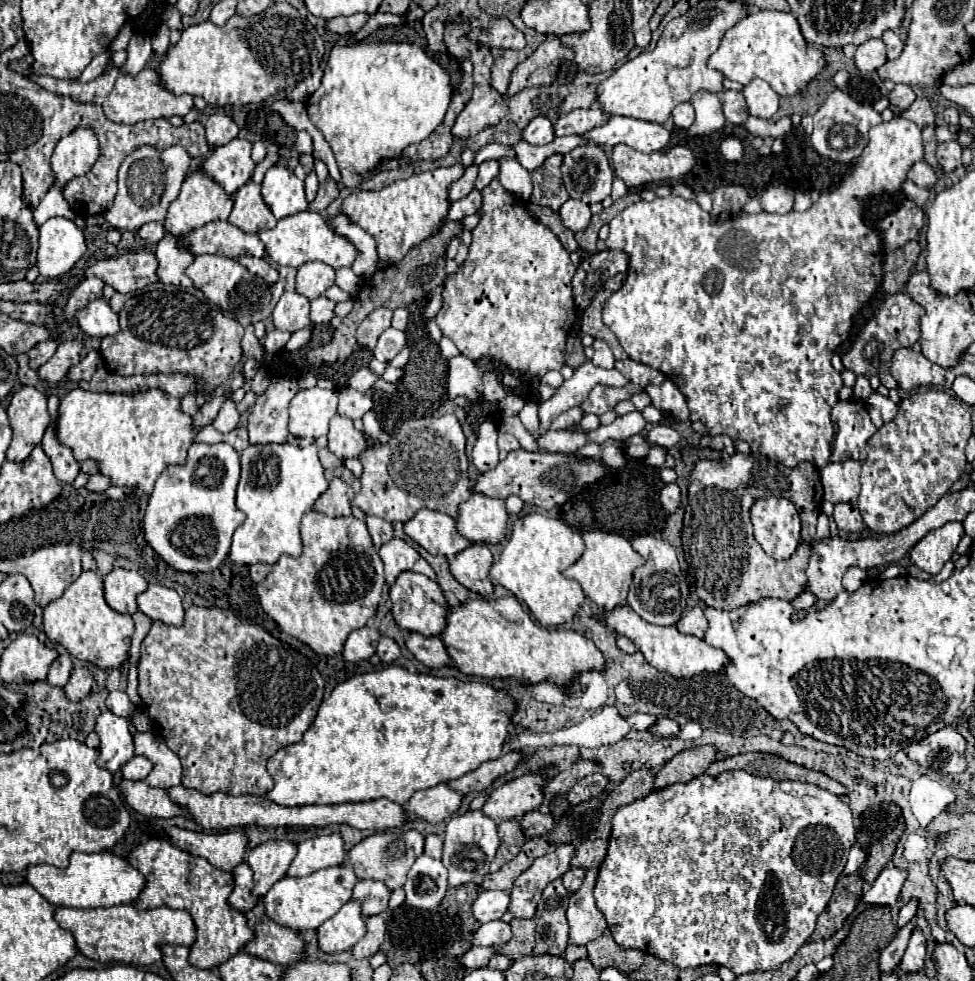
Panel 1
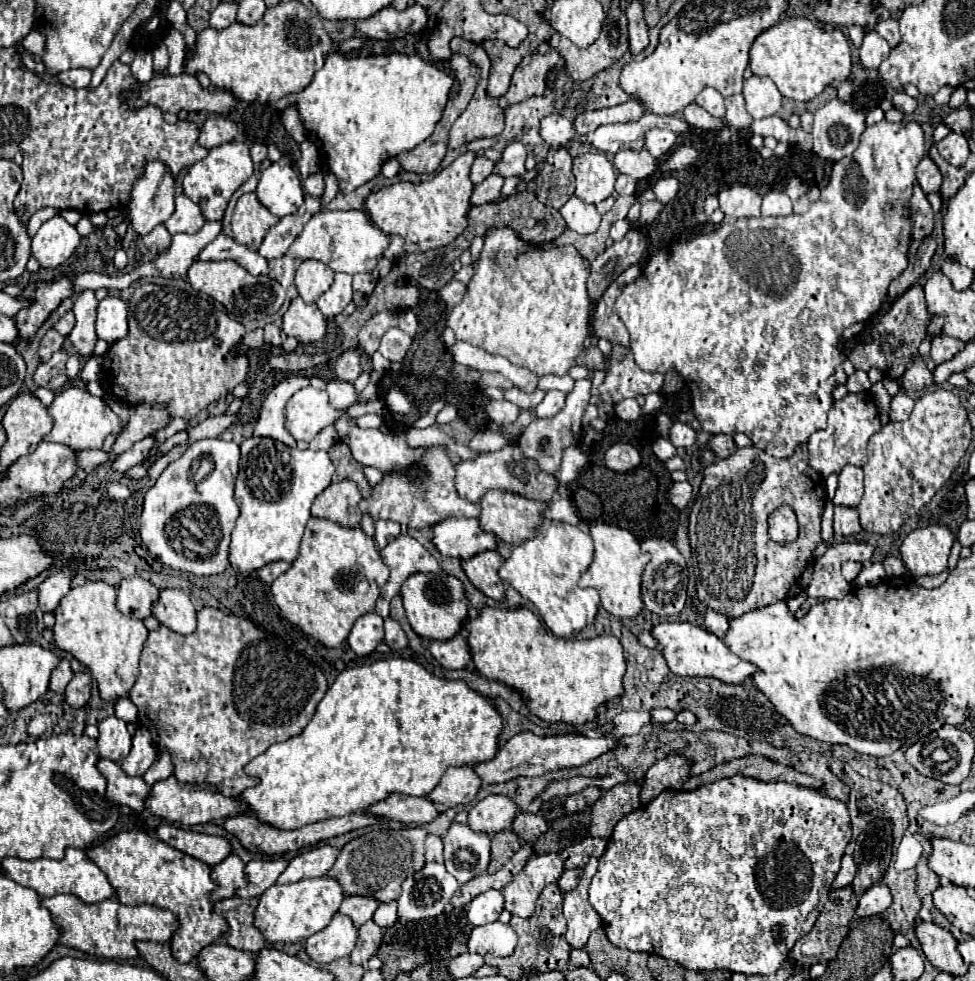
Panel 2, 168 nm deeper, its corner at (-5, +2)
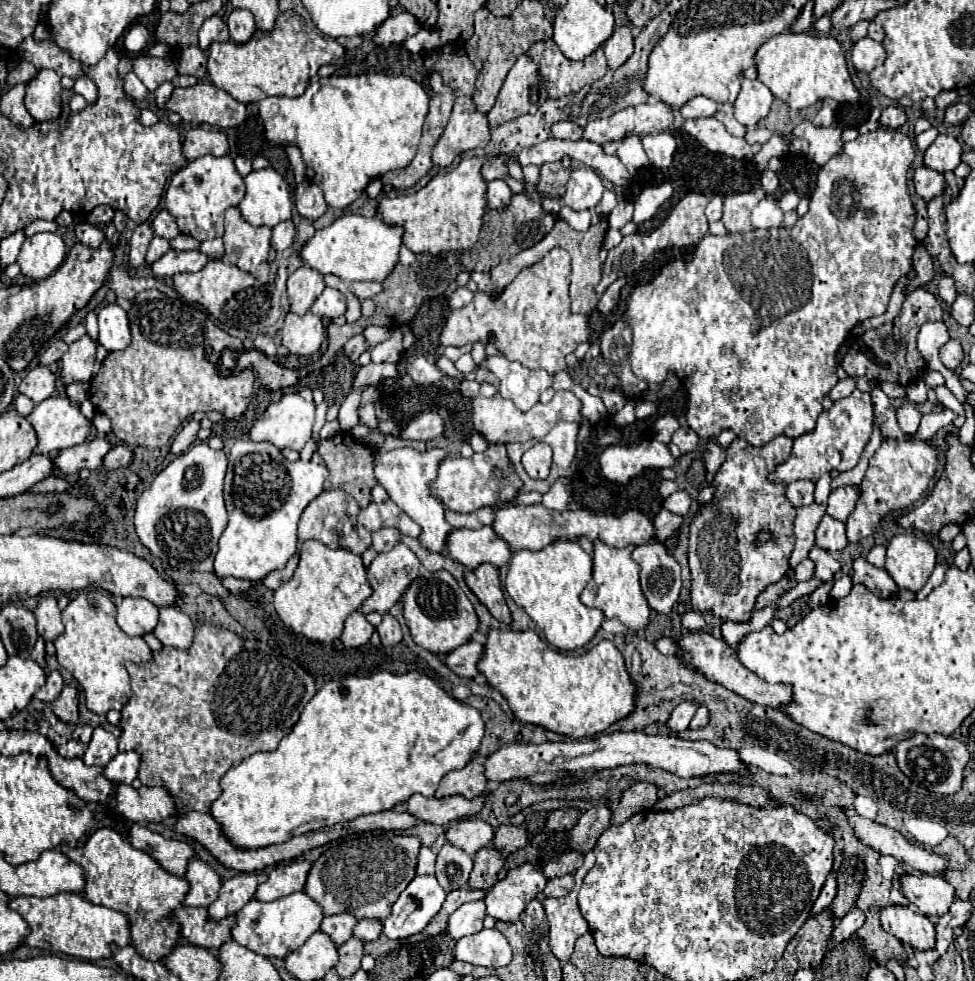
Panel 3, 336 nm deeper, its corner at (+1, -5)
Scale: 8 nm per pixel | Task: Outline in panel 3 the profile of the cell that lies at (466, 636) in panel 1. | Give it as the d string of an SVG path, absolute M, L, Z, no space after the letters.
M491 630L487 634L485 652L477 668L481 674L485 674L489 686L493 686L505 696L517 720L543 726L551 732L565 734L575 740L601 734L611 724L623 720L623 716L629 716L635 710L635 696L639 696L639 690L635 688L635 682L631 680L625 668L621 652L609 640L601 640L585 654L567 654L567 652L563 654L555 648L549 648L549 644L535 630L525 630L525 632Z

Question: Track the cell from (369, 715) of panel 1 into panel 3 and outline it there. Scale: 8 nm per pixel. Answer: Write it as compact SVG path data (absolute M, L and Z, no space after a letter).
M375 672L373 676L347 676L343 680L331 680L327 682L305 706L305 710L301 712L299 722L295 724L295 728L283 736L283 740L279 742L277 750L273 752L255 752L249 758L245 758L239 766L229 768L227 774L221 778L219 786L221 786L221 796L211 802L211 816L219 822L219 826L223 828L223 834L227 836L227 840L231 840L231 844L235 844L235 848L265 848L271 844L281 844L285 840L289 840L291 836L299 836L311 830L321 830L321 828L329 828L335 826L339 822L347 822L347 820L355 820L363 814L375 814L375 812L385 812L397 806L397 802L405 802L409 796L413 794L423 794L423 796L433 796L441 778L457 768L463 768L469 760L471 754L479 748L481 738L483 738L483 730L485 724L481 720L479 710L451 698L443 688L439 688L431 678L417 674L417 672L407 672L407 674L389 674L389 672Z

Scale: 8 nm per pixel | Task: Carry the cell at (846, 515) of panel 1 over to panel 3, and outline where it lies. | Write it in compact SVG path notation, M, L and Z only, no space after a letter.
M823 516L817 530L815 530L815 546L827 550L827 552L837 552L843 550L847 546L847 538L845 538L845 524L831 518L831 516Z

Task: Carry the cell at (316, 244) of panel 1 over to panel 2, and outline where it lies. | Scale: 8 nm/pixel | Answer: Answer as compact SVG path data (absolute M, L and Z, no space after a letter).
M321 211L305 223L303 231L295 237L287 255L301 261L317 259L327 263L333 271L355 275L365 271L371 273L387 245L389 245L389 235L375 229L365 211Z

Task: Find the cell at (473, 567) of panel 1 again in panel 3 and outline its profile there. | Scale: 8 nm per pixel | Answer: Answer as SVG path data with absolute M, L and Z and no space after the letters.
M481 564L475 570L467 570L465 582L471 588L471 592L487 606L487 610L493 614L493 618L497 618L499 622L511 624L511 612L509 612L509 606L505 604L497 566Z

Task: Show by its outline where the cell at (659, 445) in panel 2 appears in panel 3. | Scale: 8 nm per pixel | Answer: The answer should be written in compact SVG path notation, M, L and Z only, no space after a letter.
M645 440L635 448L609 446L601 454L601 470L611 482L627 482L643 472L643 468L667 468L675 464L667 444L657 440Z

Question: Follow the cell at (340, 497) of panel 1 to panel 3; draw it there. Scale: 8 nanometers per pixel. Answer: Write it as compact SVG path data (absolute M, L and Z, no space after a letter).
M329 490L319 494L301 514L299 532L297 532L299 542L319 540L329 548L347 548L357 556L361 556L371 546L371 536L363 526L361 528L357 526L357 512L359 512L359 506L355 498L343 490Z

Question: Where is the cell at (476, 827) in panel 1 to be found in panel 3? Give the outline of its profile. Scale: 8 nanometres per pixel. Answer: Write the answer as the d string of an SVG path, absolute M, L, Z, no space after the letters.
M445 842L443 848L437 852L437 874L435 876L445 892L463 888L467 884L471 868L473 868L473 858L449 842Z

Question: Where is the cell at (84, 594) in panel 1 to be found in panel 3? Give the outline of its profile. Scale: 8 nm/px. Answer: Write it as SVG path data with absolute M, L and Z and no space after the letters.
M99 590L81 592L63 610L65 634L55 640L59 664L79 682L85 692L87 708L95 714L121 710L131 698L131 678L127 674L125 662L147 662L153 656L143 638L131 638L117 626L115 612L117 608L107 594Z

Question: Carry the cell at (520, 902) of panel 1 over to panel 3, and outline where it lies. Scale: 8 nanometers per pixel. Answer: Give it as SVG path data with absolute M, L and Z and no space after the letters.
M523 864L509 870L507 876L495 882L495 886L487 892L483 900L487 914L495 920L513 924L519 920L519 914L525 910L525 906L543 892L545 884L547 878L533 864Z

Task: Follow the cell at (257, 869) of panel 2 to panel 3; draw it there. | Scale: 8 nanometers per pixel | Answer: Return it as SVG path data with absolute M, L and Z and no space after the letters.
M263 872L237 874L233 878L225 880L223 888L219 890L217 900L213 904L209 904L209 908L207 908L209 918L221 920L221 918L227 918L227 916L239 912L239 908L243 908L255 896L257 886L265 880L267 880L267 874L263 874Z

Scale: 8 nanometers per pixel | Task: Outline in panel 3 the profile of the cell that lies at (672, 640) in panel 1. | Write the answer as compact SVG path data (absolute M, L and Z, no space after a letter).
M695 632L695 634L687 634L679 640L679 648L681 648L681 656L683 660L697 668L701 674L705 674L709 680L717 682L717 684L723 684L725 688L729 688L731 692L755 702L755 704L761 704L761 706L771 706L771 708L781 708L785 704L791 702L791 686L789 684L769 684L765 680L761 680L755 672L751 672L749 668L745 668L739 658L737 658L737 652L723 640L723 638L715 638L707 632Z

